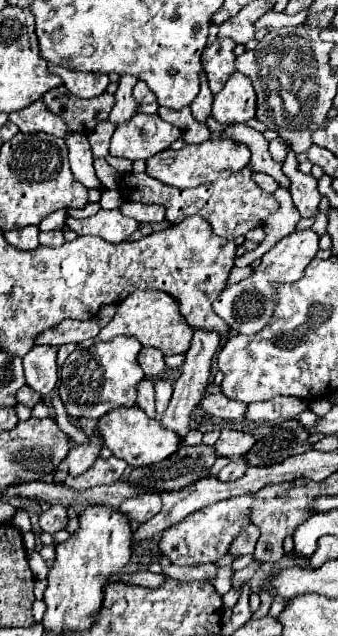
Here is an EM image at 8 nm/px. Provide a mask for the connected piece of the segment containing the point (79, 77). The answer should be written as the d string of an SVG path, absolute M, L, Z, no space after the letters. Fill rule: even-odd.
M49 65L49 71L53 75L59 75L63 85L77 97L97 97L101 93L105 93L107 85L109 85L109 77L101 75L101 73L83 73L83 71L71 71L59 65Z

